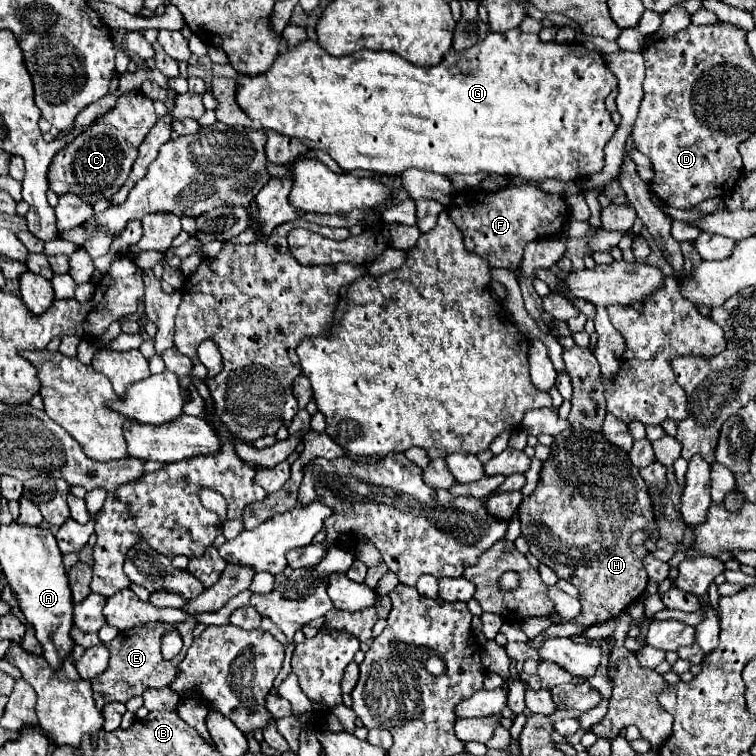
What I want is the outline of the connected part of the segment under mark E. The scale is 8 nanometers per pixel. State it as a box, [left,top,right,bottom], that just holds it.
[91,622,175,710]

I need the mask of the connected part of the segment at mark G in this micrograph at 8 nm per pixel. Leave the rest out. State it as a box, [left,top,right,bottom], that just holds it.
[235,28,617,182]

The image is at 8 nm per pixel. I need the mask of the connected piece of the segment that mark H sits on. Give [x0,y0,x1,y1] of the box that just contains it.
[519,424,653,626]

